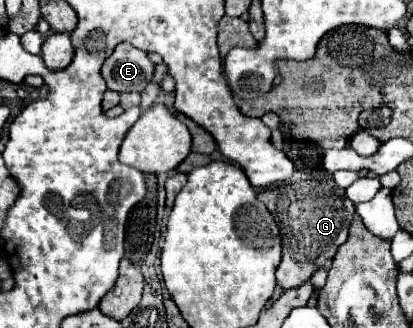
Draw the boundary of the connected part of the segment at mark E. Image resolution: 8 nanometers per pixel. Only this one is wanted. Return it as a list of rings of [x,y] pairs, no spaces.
[[[120,42],[112,56],[102,64],[102,78],[106,80],[106,86],[114,92],[142,92],[144,86],[152,80],[152,74],[154,74],[154,64],[148,60],[148,54],[134,48],[132,44],[128,42]]]

